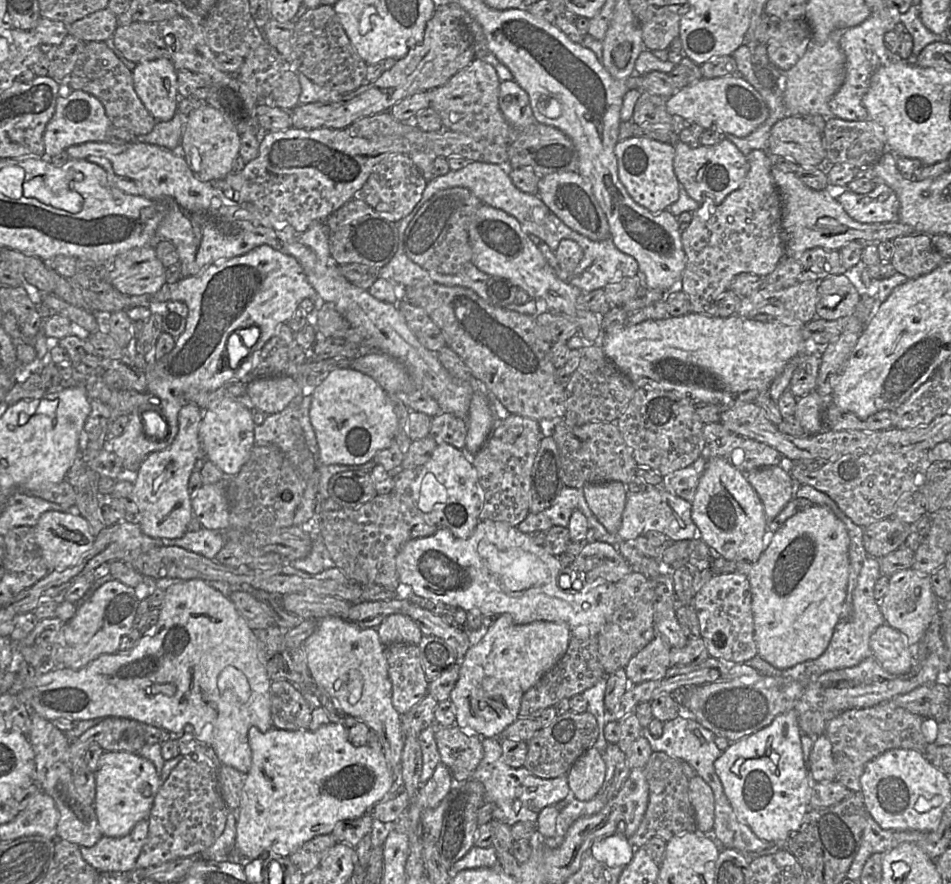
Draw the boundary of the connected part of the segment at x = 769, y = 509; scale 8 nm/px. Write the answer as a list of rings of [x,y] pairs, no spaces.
[[[778,465],[753,469],[746,476],[763,503],[768,525],[794,498],[792,475]]]

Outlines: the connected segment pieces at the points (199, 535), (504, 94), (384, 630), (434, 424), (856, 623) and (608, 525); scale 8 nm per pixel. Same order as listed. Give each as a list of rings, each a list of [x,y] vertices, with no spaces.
[[[201,527],[198,531],[186,531],[180,538],[162,539],[164,546],[176,546],[214,560],[225,544],[223,531]]]
[[[514,79],[500,82],[498,99],[503,116],[515,131],[536,122],[527,92]]]
[[[391,614],[377,627],[379,638],[384,646],[399,643],[418,645],[423,636],[418,625],[404,614]]]
[[[441,412],[432,417],[429,436],[437,444],[447,443],[464,450],[467,436],[466,419],[461,419],[451,413]]]
[[[868,556],[863,562],[856,589],[853,593],[853,615],[851,621],[838,624],[838,627],[834,629],[827,649],[821,656],[814,660],[803,662],[805,664],[804,679],[798,681],[810,681],[827,671],[854,667],[872,656],[869,646],[870,637],[880,625],[885,624],[885,619],[880,610],[880,601],[874,598],[874,586],[880,576],[879,561]]]
[[[609,481],[585,483],[582,489],[597,520],[609,533],[616,534],[626,505],[627,486],[620,481]]]

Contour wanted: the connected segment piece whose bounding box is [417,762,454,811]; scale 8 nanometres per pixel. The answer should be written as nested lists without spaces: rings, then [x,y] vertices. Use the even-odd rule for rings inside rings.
[[[438,763],[432,777],[418,790],[417,802],[420,809],[424,811],[436,807],[453,784],[450,770],[443,763]]]

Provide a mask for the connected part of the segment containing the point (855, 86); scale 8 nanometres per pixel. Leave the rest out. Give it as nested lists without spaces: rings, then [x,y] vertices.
[[[886,5],[882,10],[872,11],[862,23],[845,30],[841,35],[840,47],[846,56],[846,76],[839,90],[829,101],[830,110],[835,117],[849,121],[869,119],[862,99],[868,90],[870,78],[875,70],[893,59],[893,55],[885,46],[884,35],[886,32],[894,30],[895,25],[899,23],[900,15]]]

